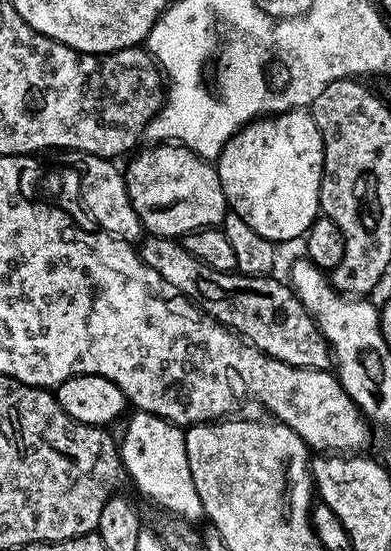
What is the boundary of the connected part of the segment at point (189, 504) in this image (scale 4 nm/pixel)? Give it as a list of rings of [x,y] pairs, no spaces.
[[[137,410],[135,414],[124,431],[124,440],[121,438],[118,443],[127,478],[132,478],[142,494],[149,495],[173,516],[199,520],[204,510],[194,489],[194,477],[190,477],[190,461],[186,461],[185,428],[149,411]]]

